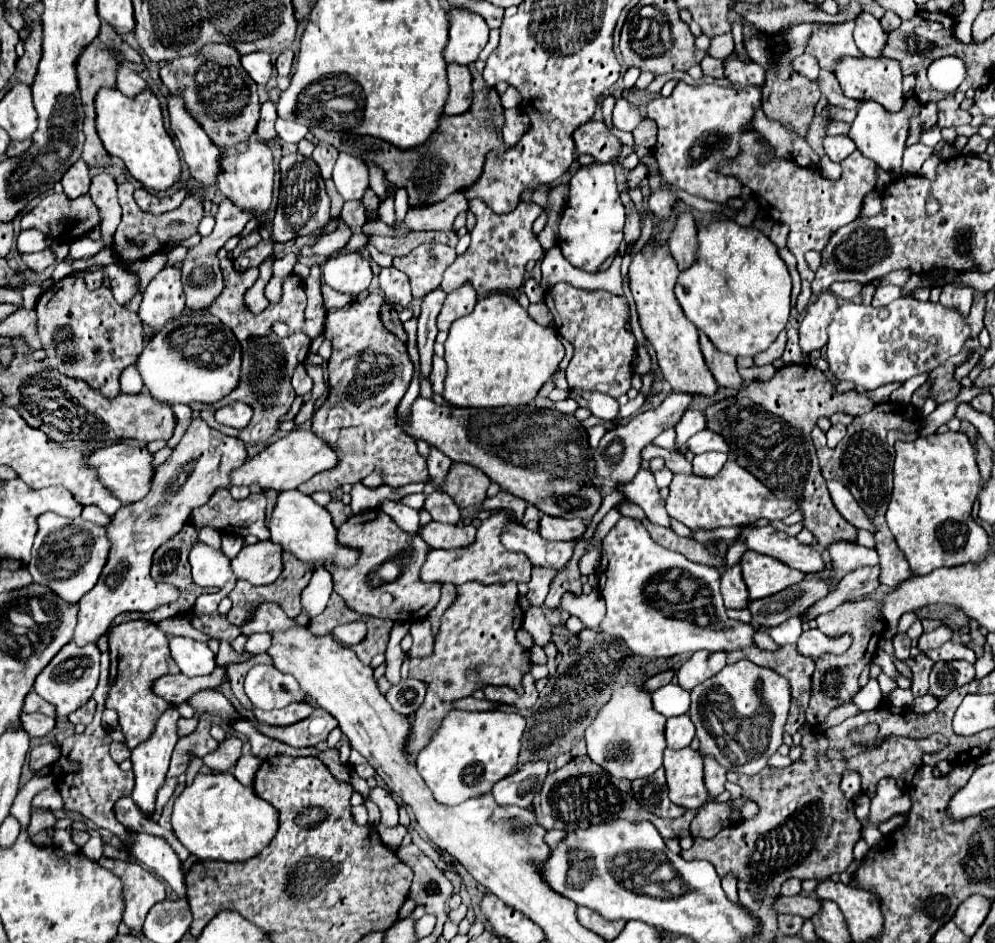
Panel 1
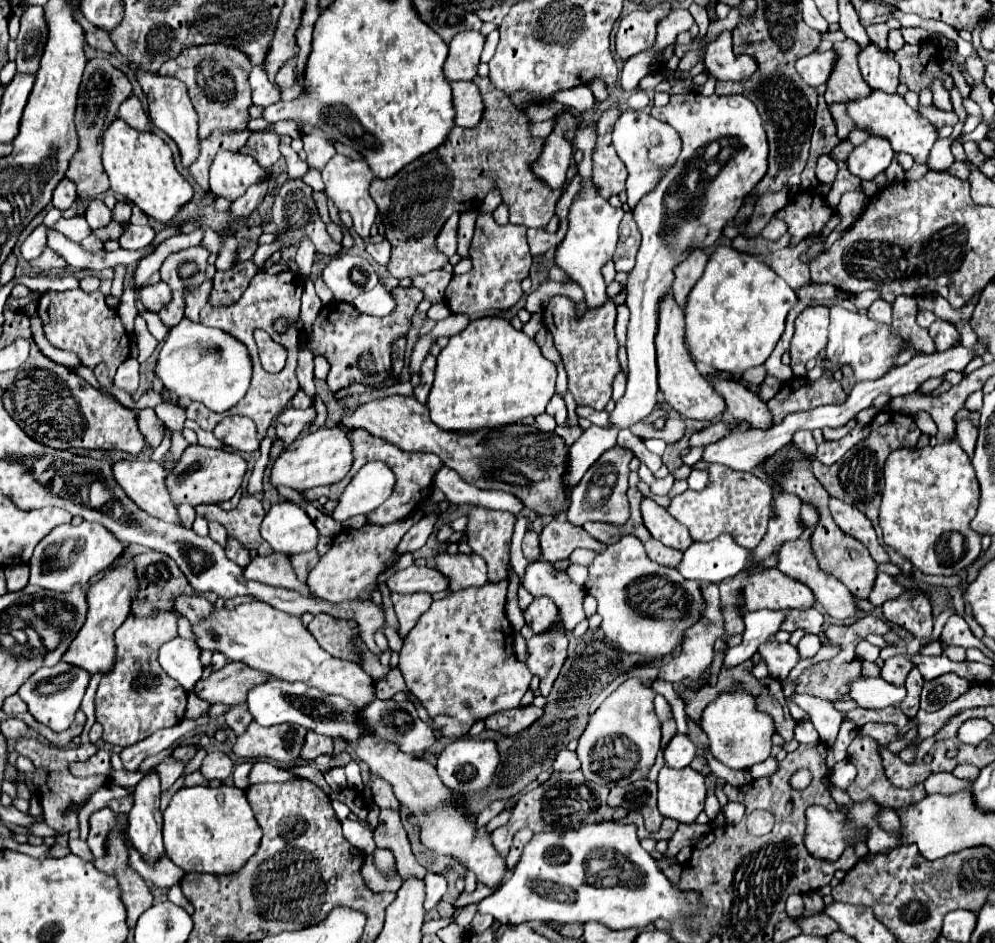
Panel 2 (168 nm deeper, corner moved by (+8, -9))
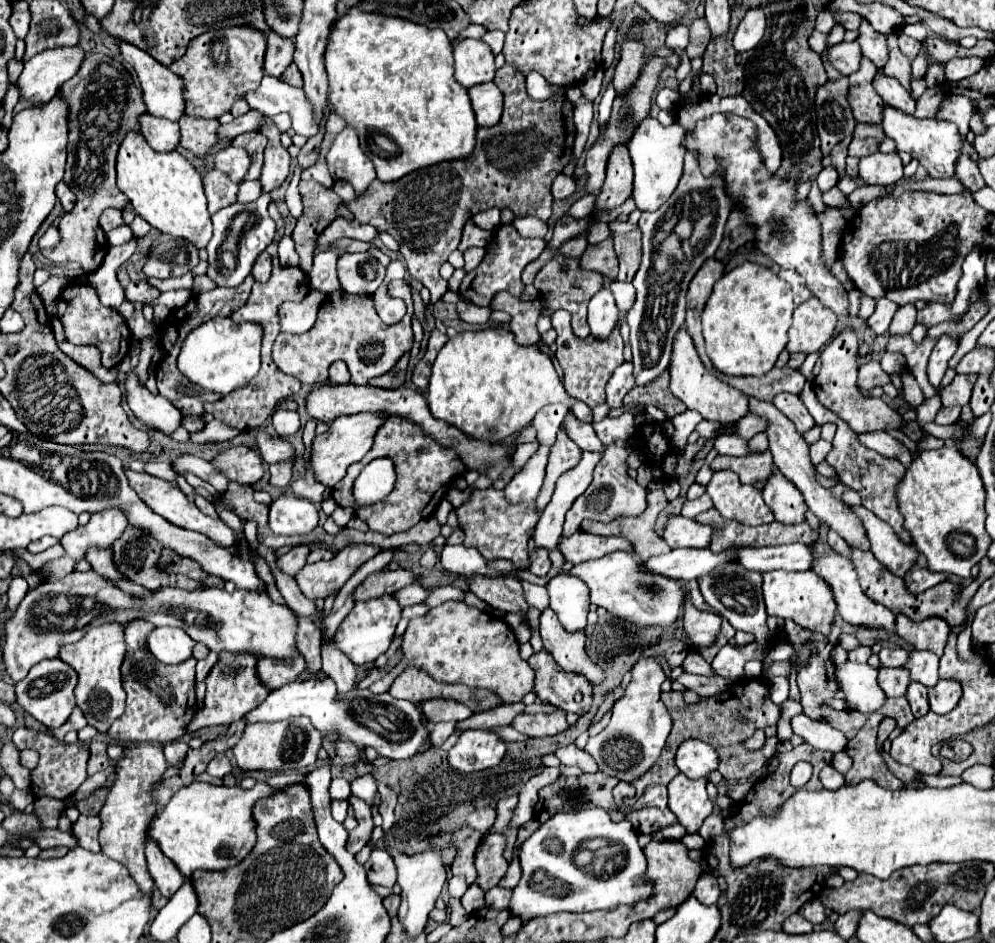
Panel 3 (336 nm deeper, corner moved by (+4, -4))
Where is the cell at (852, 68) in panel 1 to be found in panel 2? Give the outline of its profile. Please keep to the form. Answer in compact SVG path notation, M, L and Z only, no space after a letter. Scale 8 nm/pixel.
M875 89L867 97L845 103L845 109L847 109L847 115L855 121L857 129L863 129L863 131L867 131L871 135L885 137L891 143L893 151L909 153L909 155L913 155L913 159L917 163L927 161L927 155L929 155L933 143L937 141L935 127L925 117L921 117L917 111L913 111L905 103L905 99L899 97L897 93L879 93Z

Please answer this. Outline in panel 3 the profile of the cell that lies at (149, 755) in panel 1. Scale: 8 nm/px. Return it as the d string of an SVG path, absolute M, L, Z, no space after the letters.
M147 840L145 844L145 856L149 864L149 874L155 880L155 888L169 900L175 894L175 890L179 890L183 884L181 872L167 856L163 856L159 846L151 840Z

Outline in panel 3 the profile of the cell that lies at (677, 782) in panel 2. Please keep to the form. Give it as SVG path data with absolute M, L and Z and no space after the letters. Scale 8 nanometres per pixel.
M679 774L669 784L669 808L685 826L687 834L699 832L703 820L713 814L713 804L707 796L707 778L689 780Z

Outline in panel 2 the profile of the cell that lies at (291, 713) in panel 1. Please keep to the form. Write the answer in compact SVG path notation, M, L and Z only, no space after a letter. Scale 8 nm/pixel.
M251 723L243 735L237 737L233 751L237 757L271 757L283 763L293 763L299 757L307 729L291 727L289 723L261 727Z

